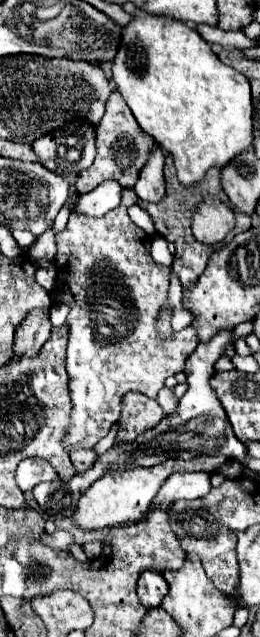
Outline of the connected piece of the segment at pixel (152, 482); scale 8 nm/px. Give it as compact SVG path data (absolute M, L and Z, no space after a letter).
M202 455L202 457L194 457L190 461L166 461L154 467L138 467L138 469L130 469L124 473L106 473L102 475L80 499L78 509L74 513L74 523L82 529L102 529L102 527L112 527L112 525L120 525L120 523L136 523L140 521L152 499L156 497L158 489L162 487L162 483L174 473L174 471L204 471L204 473L214 473L222 463L230 461L224 455Z

